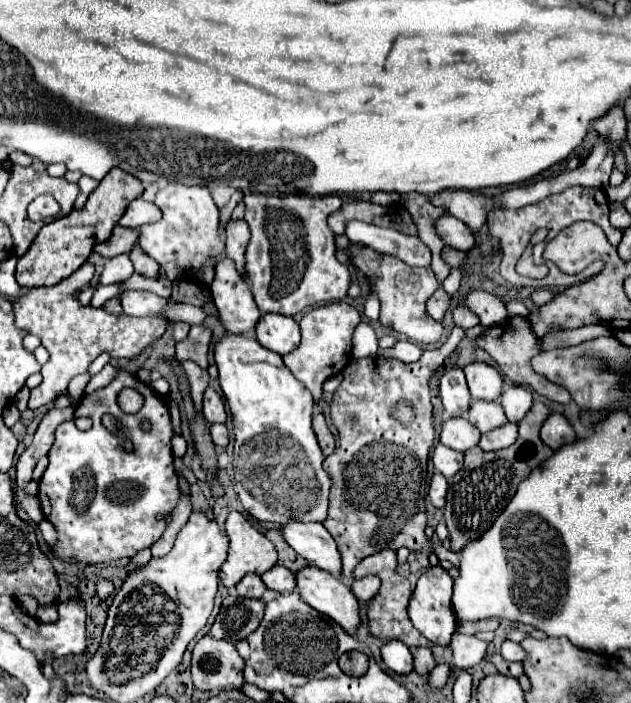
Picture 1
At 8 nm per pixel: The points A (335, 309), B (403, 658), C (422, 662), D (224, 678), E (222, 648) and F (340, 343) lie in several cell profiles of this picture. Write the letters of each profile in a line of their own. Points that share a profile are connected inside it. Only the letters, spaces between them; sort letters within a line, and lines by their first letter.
A F
B
C
D E

